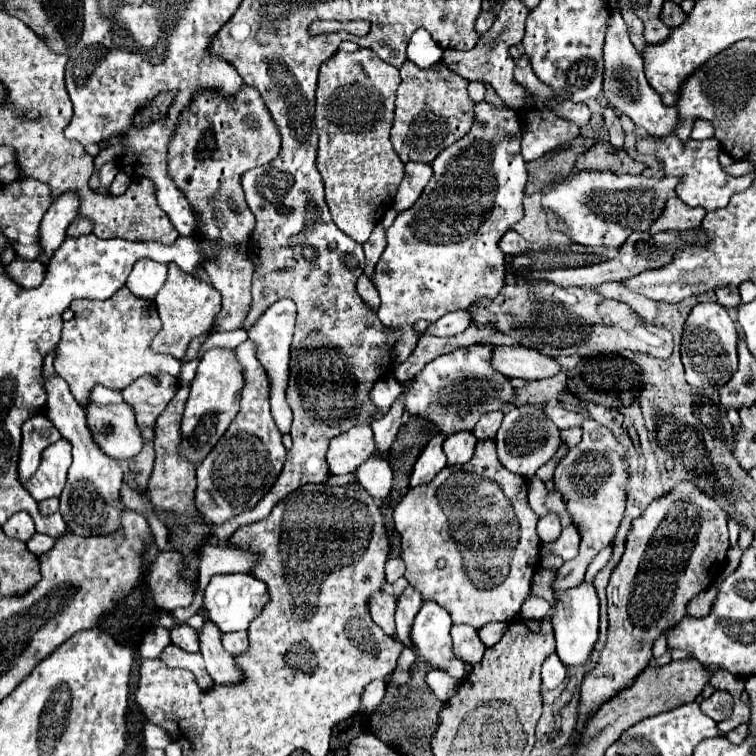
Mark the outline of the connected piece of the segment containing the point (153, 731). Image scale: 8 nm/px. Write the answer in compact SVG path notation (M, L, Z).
M144 723L142 743L144 743L144 747L150 747L150 749L164 749L170 743L170 737L162 727L158 727L154 723Z

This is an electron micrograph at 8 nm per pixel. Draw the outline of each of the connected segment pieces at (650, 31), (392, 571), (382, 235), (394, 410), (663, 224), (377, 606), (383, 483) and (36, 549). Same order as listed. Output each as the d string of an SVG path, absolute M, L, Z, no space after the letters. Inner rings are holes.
M652 19L652 21L644 21L644 37L650 43L658 43L664 41L668 37L670 29L660 21L660 19Z
M390 557L386 561L386 581L394 583L402 575L404 575L404 561L400 557Z
M376 225L376 229L372 231L370 239L364 243L364 253L366 253L366 267L364 267L364 275L370 279L372 273L374 273L374 267L380 259L380 255L384 253L386 249L386 231Z
M400 395L392 403L390 411L372 423L372 431L374 431L374 439L376 439L378 449L390 449L390 445L402 425L402 413L404 413L404 397Z
M670 197L668 205L664 207L664 213L650 225L650 233L658 233L664 229L692 229L702 223L706 215L706 209L702 207L688 207L678 197Z
M386 591L376 593L376 597L372 597L372 601L368 601L368 609L370 615L374 619L376 625L380 625L384 629L384 633L394 635L394 611L396 611L396 601L394 597L390 597Z
M370 459L366 461L358 471L358 485L362 485L374 499L386 499L392 491L392 469L382 459Z
M34 533L28 541L28 549L34 553L34 555L42 555L46 553L50 547L54 545L54 537L48 537L48 535L40 535L40 533Z

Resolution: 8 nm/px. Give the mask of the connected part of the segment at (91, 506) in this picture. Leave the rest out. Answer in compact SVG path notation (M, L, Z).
M58 375L52 379L44 379L46 383L46 417L54 423L54 427L60 431L60 435L70 441L74 461L68 469L68 481L60 495L60 513L70 527L70 531L78 535L98 535L98 533L110 533L120 527L120 511L124 509L118 491L122 487L122 469L116 459L108 457L102 449L98 449L96 441L92 441L92 433L86 423L86 413L80 405L76 405L76 399L72 397L66 381Z

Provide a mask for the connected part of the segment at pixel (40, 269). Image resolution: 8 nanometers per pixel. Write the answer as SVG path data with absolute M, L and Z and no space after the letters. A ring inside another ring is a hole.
M14 259L8 267L8 275L22 287L38 287L44 281L46 275L46 265L38 259L34 261L24 261L24 259Z

